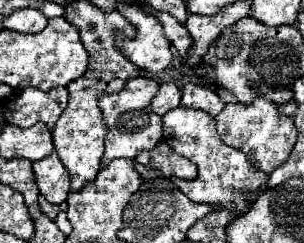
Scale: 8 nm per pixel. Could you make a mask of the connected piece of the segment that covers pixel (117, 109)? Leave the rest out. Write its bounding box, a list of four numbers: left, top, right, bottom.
[98,76,162,168]

